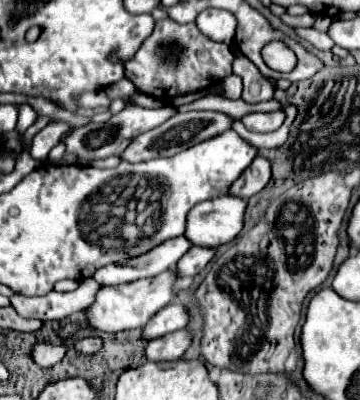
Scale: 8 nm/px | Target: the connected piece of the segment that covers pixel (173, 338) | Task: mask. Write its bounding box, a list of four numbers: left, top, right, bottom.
[145,329,191,361]

